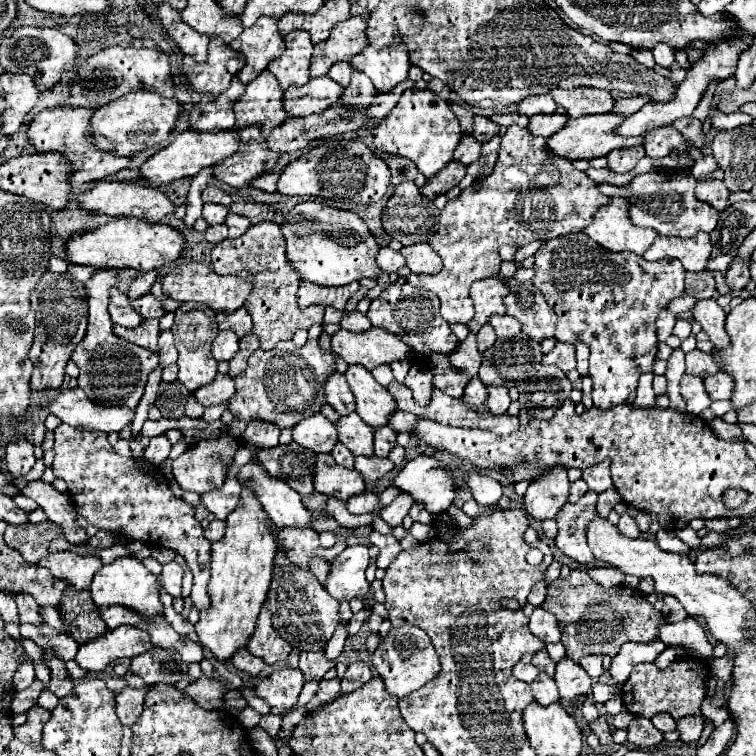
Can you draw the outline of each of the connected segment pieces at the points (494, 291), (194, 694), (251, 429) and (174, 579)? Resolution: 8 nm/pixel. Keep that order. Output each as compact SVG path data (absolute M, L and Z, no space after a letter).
M488 278L488 280L476 280L470 288L470 298L474 300L476 314L470 320L470 330L480 330L492 314L506 314L504 296L508 296L510 288L502 278Z
M200 676L188 688L184 688L184 694L190 696L198 706L202 706L206 710L220 710L224 690L226 690L226 686L222 682L210 680L208 676Z
M250 420L242 442L246 446L272 448L278 444L278 436L280 436L280 428L276 428L276 424L268 424L266 420Z
M168 562L164 564L164 570L162 570L162 584L166 588L166 592L170 596L180 596L180 590L182 590L182 576L184 576L184 570L176 564L176 562Z

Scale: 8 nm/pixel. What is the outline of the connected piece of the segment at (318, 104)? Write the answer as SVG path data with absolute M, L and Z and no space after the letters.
M328 76L310 78L302 88L288 88L288 92L284 92L284 110L288 116L308 116L322 112L336 104L342 92L344 88Z

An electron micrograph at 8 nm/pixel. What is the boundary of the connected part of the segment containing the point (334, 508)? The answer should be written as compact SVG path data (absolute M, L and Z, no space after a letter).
M332 496L328 498L324 512L332 514L341 526L352 529L360 526L371 525L374 520L374 516L378 516L378 512L374 512L374 514L362 515L350 514L346 509L345 503L333 498Z

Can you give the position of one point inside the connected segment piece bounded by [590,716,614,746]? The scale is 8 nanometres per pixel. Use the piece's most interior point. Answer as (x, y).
(599, 726)

